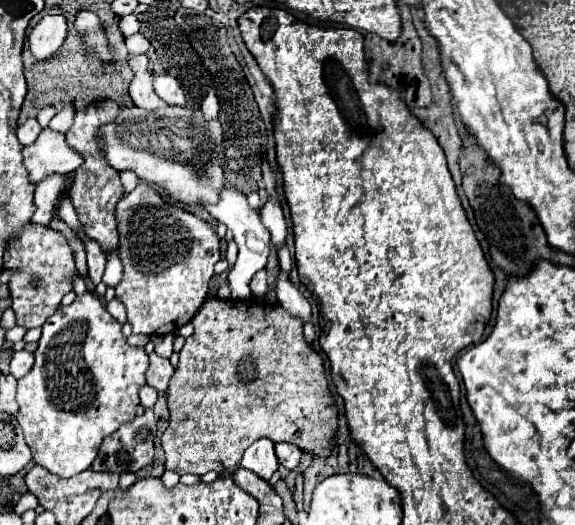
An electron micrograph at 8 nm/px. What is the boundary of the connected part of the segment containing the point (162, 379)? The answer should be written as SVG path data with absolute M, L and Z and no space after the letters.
M155 352L149 354L149 360L151 360L151 364L147 370L147 384L153 386L157 392L165 392L175 370L167 358L161 358Z

